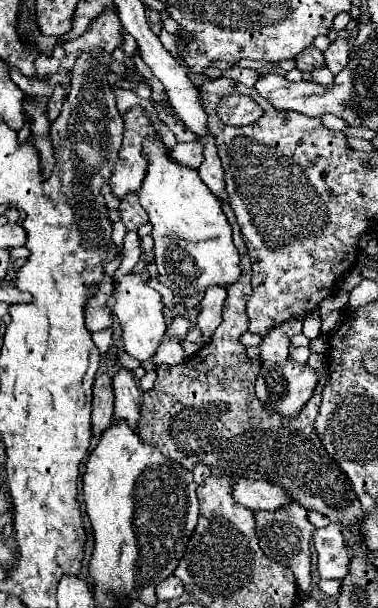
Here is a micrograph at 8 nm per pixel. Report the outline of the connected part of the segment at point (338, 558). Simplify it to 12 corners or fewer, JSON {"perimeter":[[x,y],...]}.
{"perimeter":[[340,527],[316,529],[318,575],[344,579],[350,557]]}

